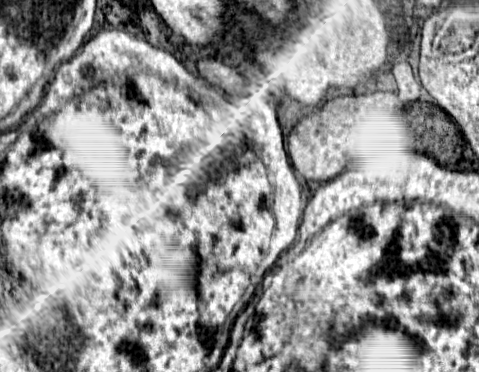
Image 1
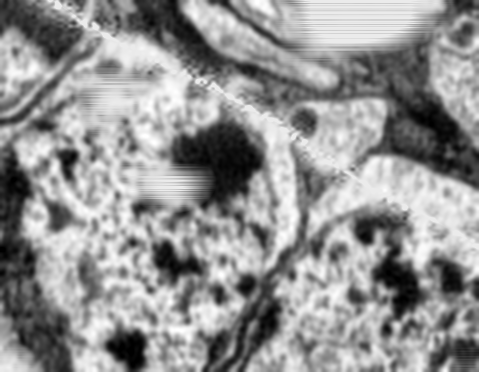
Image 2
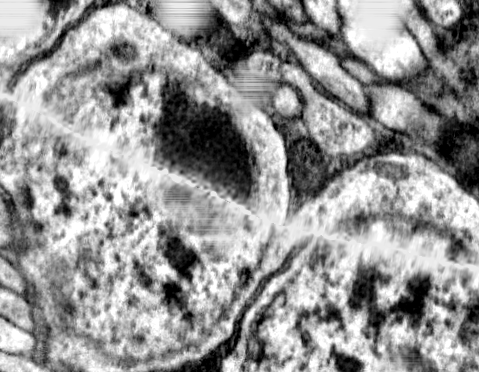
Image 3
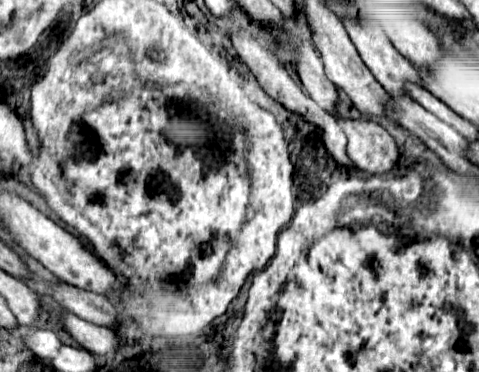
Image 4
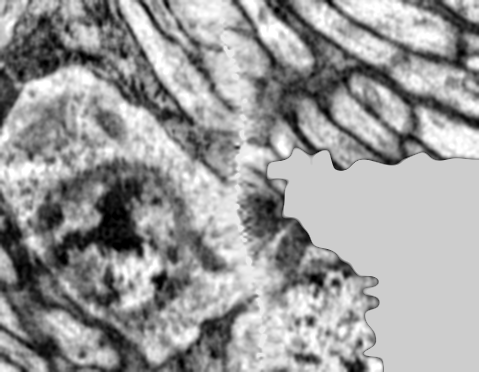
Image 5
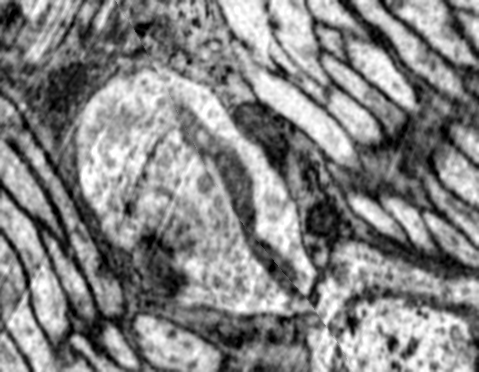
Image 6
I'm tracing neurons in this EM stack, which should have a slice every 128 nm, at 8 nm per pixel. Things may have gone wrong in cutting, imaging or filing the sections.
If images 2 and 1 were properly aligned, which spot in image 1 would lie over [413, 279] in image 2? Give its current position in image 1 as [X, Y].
[415, 273]

